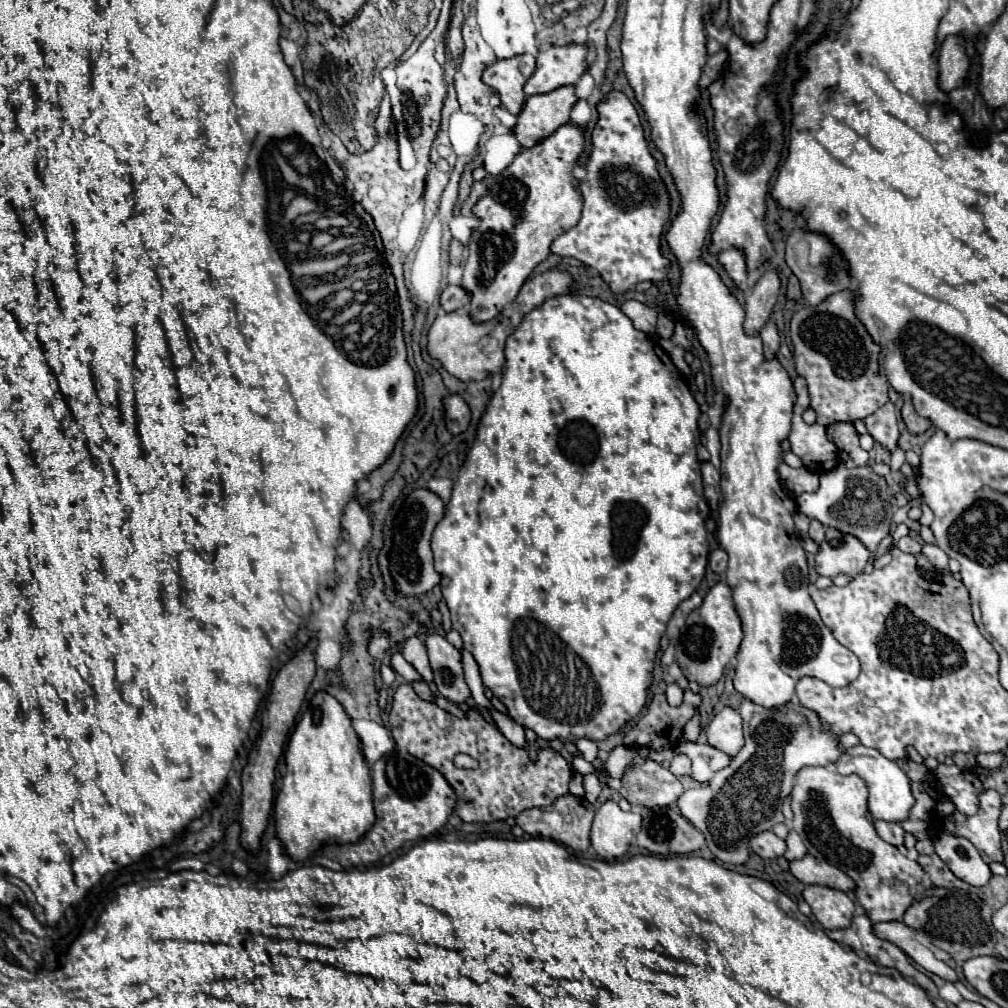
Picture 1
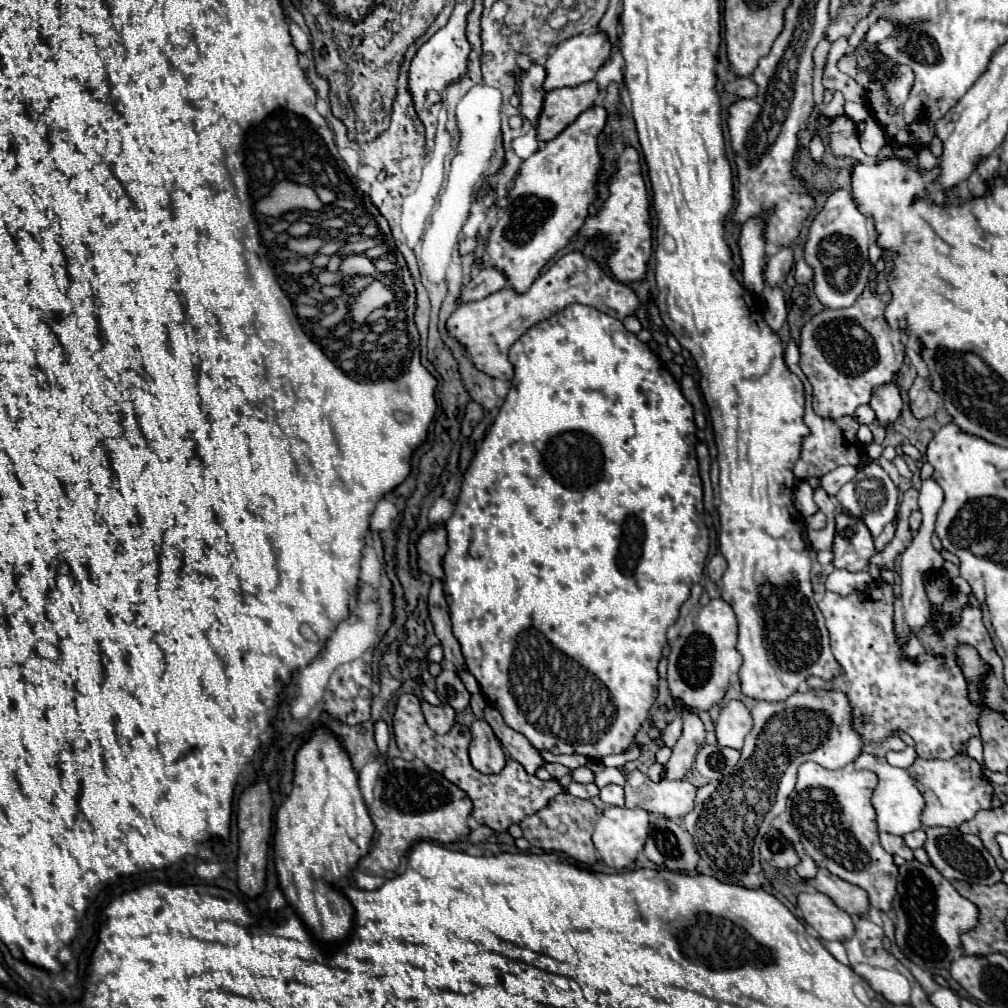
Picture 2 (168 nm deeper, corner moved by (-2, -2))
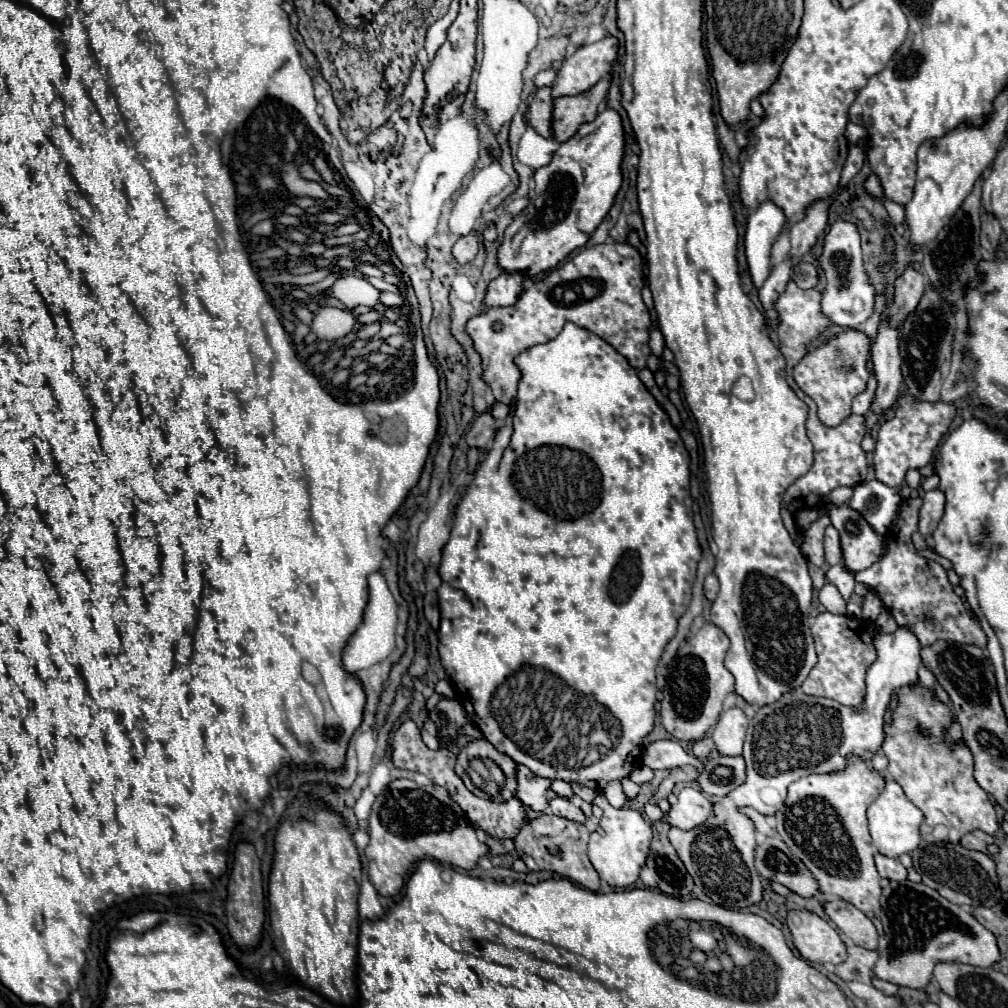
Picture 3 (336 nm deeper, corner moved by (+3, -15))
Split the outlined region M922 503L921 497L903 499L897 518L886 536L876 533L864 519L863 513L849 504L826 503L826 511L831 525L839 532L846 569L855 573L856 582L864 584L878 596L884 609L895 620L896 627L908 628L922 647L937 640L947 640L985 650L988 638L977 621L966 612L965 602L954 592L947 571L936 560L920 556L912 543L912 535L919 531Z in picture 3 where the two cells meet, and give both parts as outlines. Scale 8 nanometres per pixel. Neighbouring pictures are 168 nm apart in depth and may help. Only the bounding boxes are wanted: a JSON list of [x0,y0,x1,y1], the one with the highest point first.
[[855,497,988,650],[826,503,886,573]]

